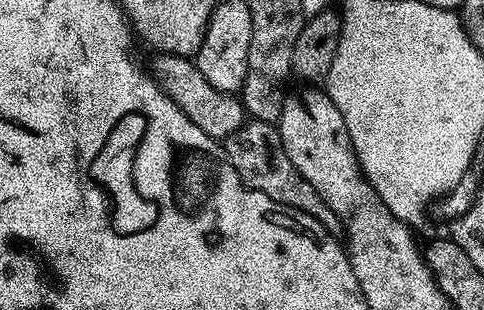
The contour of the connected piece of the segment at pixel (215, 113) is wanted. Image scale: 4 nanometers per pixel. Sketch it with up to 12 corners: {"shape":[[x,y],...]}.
{"shape":[[160,51],[148,72],[199,131],[245,124],[240,96],[215,91],[196,60]]}

